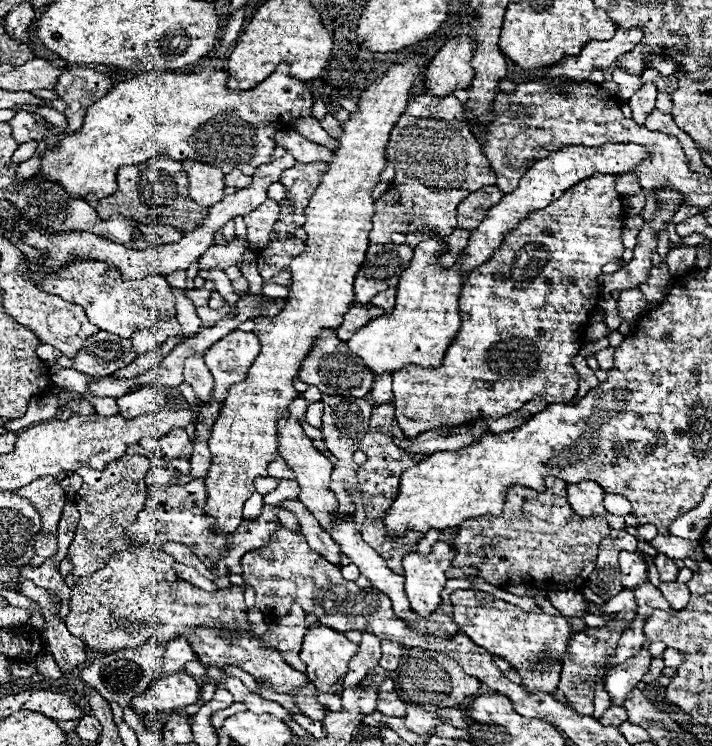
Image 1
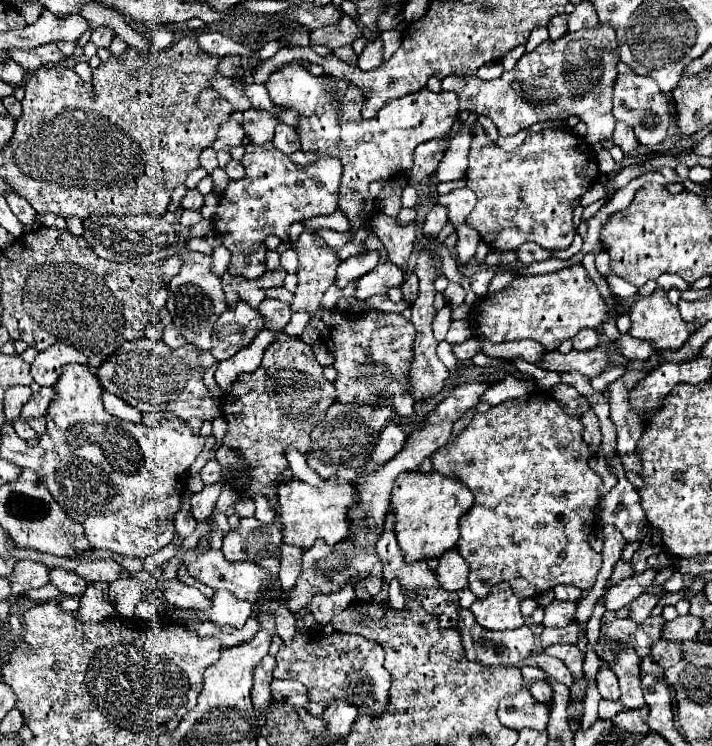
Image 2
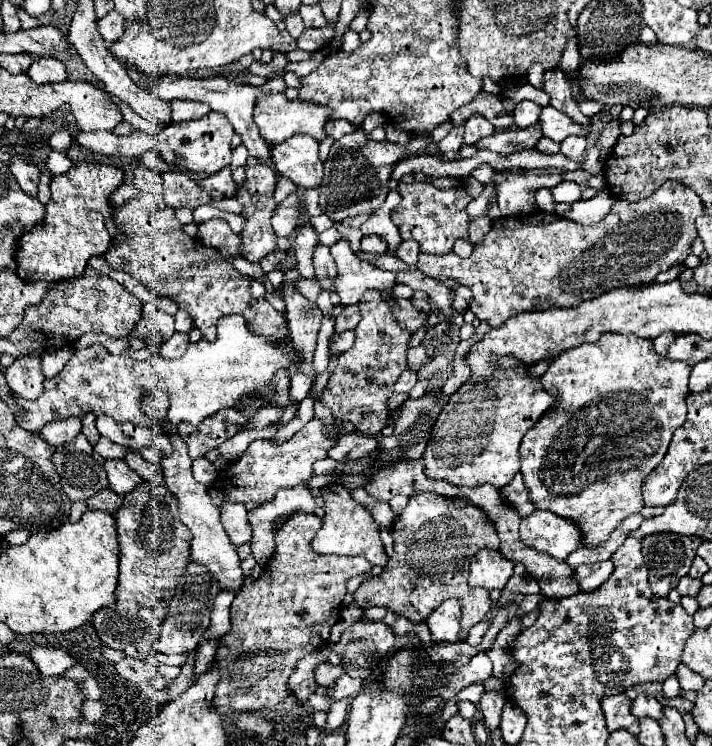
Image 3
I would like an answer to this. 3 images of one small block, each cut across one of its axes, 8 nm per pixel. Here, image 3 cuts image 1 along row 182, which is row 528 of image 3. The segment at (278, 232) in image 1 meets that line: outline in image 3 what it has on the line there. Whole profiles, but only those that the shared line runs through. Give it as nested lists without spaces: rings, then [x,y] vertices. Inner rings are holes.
[[[294,514],[294,518],[276,532],[276,552],[266,562],[262,576],[242,588],[234,598],[232,630],[218,640],[220,644],[214,656],[214,666],[220,672],[212,700],[214,708],[228,706],[238,712],[278,712],[298,704],[288,690],[288,676],[296,668],[298,658],[306,656],[308,648],[324,648],[328,644],[330,626],[336,622],[334,616],[340,616],[346,596],[346,582],[372,568],[365,558],[316,554],[310,540],[320,524],[322,520],[316,514]],[[282,644],[296,644],[296,648],[288,650]]]

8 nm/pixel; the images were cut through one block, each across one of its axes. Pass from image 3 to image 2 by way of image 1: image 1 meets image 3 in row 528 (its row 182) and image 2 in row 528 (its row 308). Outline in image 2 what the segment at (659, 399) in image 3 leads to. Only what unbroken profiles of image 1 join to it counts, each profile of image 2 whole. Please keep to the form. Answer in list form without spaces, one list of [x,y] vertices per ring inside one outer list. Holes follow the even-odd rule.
[[[544,392],[540,394],[530,394],[526,396],[524,400],[506,400],[498,406],[494,406],[492,410],[488,410],[486,414],[474,414],[474,420],[454,438],[454,442],[448,446],[448,448],[440,448],[434,452],[432,456],[432,466],[434,466],[434,472],[438,474],[444,474],[444,476],[450,476],[450,478],[460,478],[462,484],[466,484],[470,488],[470,492],[474,494],[474,504],[472,508],[460,518],[460,540],[456,544],[456,550],[462,554],[462,558],[468,562],[470,566],[470,574],[468,574],[468,588],[476,594],[478,600],[486,598],[490,588],[498,582],[508,582],[514,590],[514,596],[518,600],[524,600],[524,598],[536,598],[538,594],[550,590],[550,588],[556,588],[558,584],[572,584],[572,586],[578,586],[582,590],[590,590],[596,582],[596,574],[602,566],[602,556],[598,552],[594,552],[588,544],[588,534],[592,532],[592,528],[596,526],[596,516],[594,516],[594,508],[600,500],[598,496],[598,486],[602,484],[602,478],[592,472],[588,468],[588,460],[582,458],[588,450],[588,446],[584,444],[582,440],[582,422],[576,422],[572,420],[562,408],[560,404],[554,400],[554,398],[546,398],[544,400]]]

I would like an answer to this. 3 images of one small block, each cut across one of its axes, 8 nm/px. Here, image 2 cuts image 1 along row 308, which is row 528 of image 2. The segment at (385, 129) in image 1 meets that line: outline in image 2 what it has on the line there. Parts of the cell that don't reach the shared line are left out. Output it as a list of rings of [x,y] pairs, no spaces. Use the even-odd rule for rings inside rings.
[[[290,480],[290,482],[284,482],[278,486],[278,508],[276,508],[276,514],[282,522],[282,542],[284,544],[292,544],[292,546],[298,546],[302,550],[310,550],[314,546],[316,540],[324,540],[326,544],[338,544],[346,538],[346,532],[348,532],[348,520],[346,520],[346,514],[348,514],[348,508],[350,504],[354,504],[356,498],[356,488],[354,484],[350,482],[336,482],[336,480],[328,480],[324,482],[324,486],[316,488],[316,486],[310,486],[306,482],[300,482],[300,480]]]

